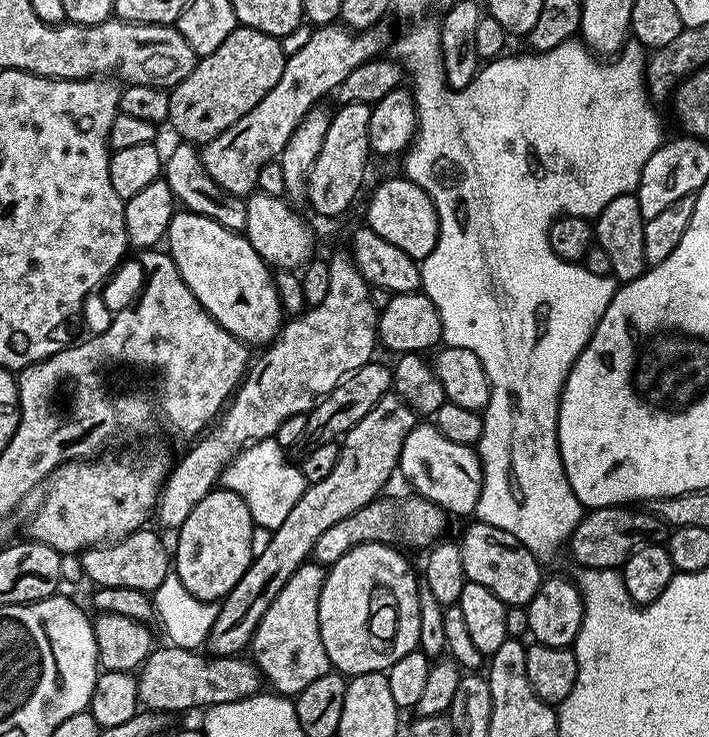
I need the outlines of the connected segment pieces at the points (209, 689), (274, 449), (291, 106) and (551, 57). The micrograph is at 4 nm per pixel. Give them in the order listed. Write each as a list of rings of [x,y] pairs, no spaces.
[[[157,647],[140,665],[136,681],[141,705],[149,712],[188,712],[191,708],[207,710],[225,704],[238,702],[261,691],[260,669],[251,659],[239,656],[208,655],[191,648]]]
[[[275,438],[257,440],[255,444],[249,444],[241,450],[231,464],[224,467],[222,477],[223,487],[229,488],[234,494],[238,494],[246,502],[246,510],[250,510],[252,519],[252,550],[253,553],[266,550],[270,546],[272,532],[282,522],[286,522],[290,510],[298,503],[298,498],[308,489],[308,479],[300,472],[299,467],[284,464],[286,450]]]
[[[339,23],[317,27],[310,34],[310,42],[302,50],[287,57],[284,73],[278,78],[278,86],[250,110],[234,126],[230,126],[218,138],[203,145],[200,161],[206,174],[222,190],[244,198],[257,191],[258,174],[267,163],[275,161],[280,151],[290,142],[290,134],[302,122],[312,108],[321,103],[327,92],[335,93],[348,74],[368,60],[375,60],[385,51],[383,27],[353,30]]]
[[[424,16],[421,20],[416,20],[400,37],[396,40],[396,45],[393,46],[391,55],[399,61],[399,64],[403,68],[403,71],[410,77],[412,75],[412,82],[410,82],[410,89],[413,94],[414,102],[417,108],[416,118],[416,139],[412,141],[406,155],[403,157],[404,168],[406,171],[407,179],[414,181],[418,186],[422,186],[422,190],[426,190],[426,194],[434,202],[436,207],[436,213],[438,214],[438,222],[440,223],[440,229],[438,230],[438,242],[434,246],[434,250],[430,250],[430,254],[420,264],[420,286],[425,296],[430,298],[430,302],[434,302],[434,306],[438,310],[438,318],[442,322],[442,340],[449,348],[465,348],[470,350],[474,354],[478,354],[478,358],[482,362],[482,366],[486,370],[488,375],[488,381],[492,387],[492,393],[488,399],[487,408],[483,409],[482,415],[484,417],[484,425],[482,426],[482,438],[478,445],[478,451],[480,453],[480,465],[482,466],[482,492],[478,494],[478,502],[476,503],[476,510],[474,513],[475,519],[482,524],[489,524],[490,526],[498,526],[498,530],[506,530],[506,534],[514,534],[514,538],[518,538],[518,542],[522,542],[522,546],[526,546],[526,550],[530,550],[536,556],[536,559],[544,562],[547,561],[548,552],[556,552],[559,548],[565,547],[566,541],[569,536],[572,535],[572,531],[578,526],[578,522],[583,518],[585,514],[585,507],[581,504],[580,499],[574,494],[574,490],[570,486],[570,482],[566,478],[566,470],[562,466],[562,458],[560,457],[560,447],[558,446],[558,438],[556,437],[556,419],[558,418],[558,410],[560,409],[560,395],[564,389],[564,383],[566,378],[570,374],[570,370],[574,366],[574,362],[578,358],[580,351],[588,345],[590,338],[594,334],[594,330],[598,326],[598,322],[602,318],[602,314],[606,314],[606,306],[610,306],[610,302],[614,298],[618,287],[618,281],[615,276],[603,276],[602,274],[590,274],[590,270],[586,270],[583,263],[573,262],[571,260],[563,260],[558,258],[558,254],[554,254],[550,250],[550,242],[548,241],[548,228],[551,226],[552,221],[557,220],[559,216],[582,216],[585,218],[595,218],[599,216],[600,212],[610,202],[614,202],[614,198],[619,196],[627,196],[635,193],[638,182],[642,178],[642,166],[646,166],[646,162],[650,158],[650,154],[654,154],[654,150],[658,150],[662,143],[662,137],[660,137],[660,116],[654,109],[648,105],[650,101],[650,93],[644,83],[644,66],[646,63],[646,52],[641,45],[632,42],[627,45],[612,59],[597,58],[579,39],[573,38],[562,42],[558,46],[554,46],[554,50],[549,52],[532,52],[527,54],[528,56],[511,56],[511,54],[505,54],[495,61],[494,67],[496,67],[496,80],[483,80],[483,78],[477,78],[471,80],[464,88],[451,88],[446,82],[446,74],[444,73],[444,63],[442,62],[442,46],[440,45],[440,26],[439,23],[430,17]]]

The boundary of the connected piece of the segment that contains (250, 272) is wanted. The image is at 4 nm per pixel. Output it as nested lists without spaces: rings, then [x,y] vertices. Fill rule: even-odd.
[[[177,210],[168,227],[166,251],[194,298],[227,332],[249,346],[264,346],[276,339],[286,313],[280,306],[273,269],[250,246],[247,236],[232,232],[214,218]]]

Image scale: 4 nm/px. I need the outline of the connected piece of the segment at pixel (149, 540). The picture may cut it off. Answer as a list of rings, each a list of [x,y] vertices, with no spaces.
[[[145,526],[122,540],[84,549],[79,553],[84,576],[92,579],[96,588],[122,586],[149,594],[155,592],[158,586],[162,586],[162,578],[170,574],[170,548],[160,541],[159,531],[151,532],[150,529]]]

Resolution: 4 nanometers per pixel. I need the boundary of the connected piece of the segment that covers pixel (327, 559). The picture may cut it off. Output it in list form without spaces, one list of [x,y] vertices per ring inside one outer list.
[[[408,494],[405,500],[384,499],[371,500],[369,504],[362,506],[362,510],[350,514],[350,518],[342,518],[342,522],[329,526],[318,537],[311,559],[321,566],[331,566],[334,562],[338,562],[342,554],[346,554],[351,548],[356,548],[360,544],[396,546],[399,545],[399,540],[404,544],[409,544],[412,548],[427,550],[445,535],[444,527],[447,526],[449,517],[444,509],[430,502],[425,496]]]

